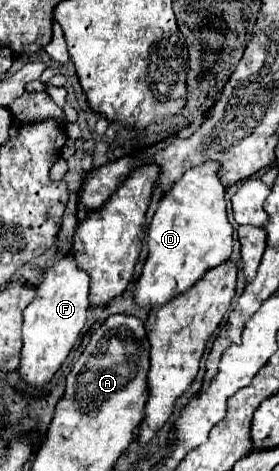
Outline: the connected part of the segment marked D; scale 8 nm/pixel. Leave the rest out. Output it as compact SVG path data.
M202 162L200 166L190 168L184 172L184 176L162 196L156 214L152 216L150 230L148 230L148 260L142 268L142 274L136 282L136 304L144 308L154 308L166 304L172 296L182 294L190 290L206 270L222 264L232 254L232 242L230 242L230 230L232 224L228 222L226 214L226 188L220 182L218 176L218 162Z

